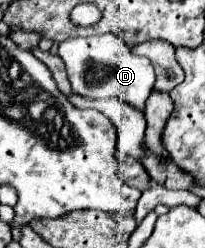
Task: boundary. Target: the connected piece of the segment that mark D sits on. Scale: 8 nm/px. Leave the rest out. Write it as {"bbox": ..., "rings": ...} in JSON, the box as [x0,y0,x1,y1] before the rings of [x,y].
{"bbox":[58,33,156,111],"rings":[[[114,33],[90,35],[90,37],[68,37],[58,45],[58,53],[66,63],[68,79],[78,95],[86,95],[92,99],[118,97],[124,103],[130,103],[144,111],[144,101],[148,99],[156,73],[146,57],[138,57],[132,53],[128,45],[124,45]]]}

